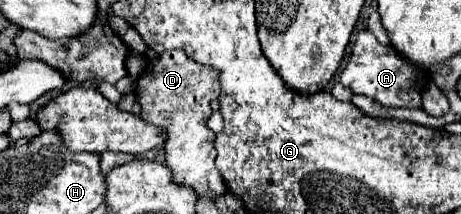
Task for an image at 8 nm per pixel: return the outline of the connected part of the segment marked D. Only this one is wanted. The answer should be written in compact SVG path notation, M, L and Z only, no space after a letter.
M164 50L158 60L148 60L150 68L140 82L136 82L136 96L142 106L142 118L148 124L168 130L168 140L164 144L166 164L172 170L176 182L192 186L200 198L218 198L226 192L224 180L216 170L216 134L206 126L212 114L210 102L220 96L220 70L214 66L202 66L188 58L184 50Z

